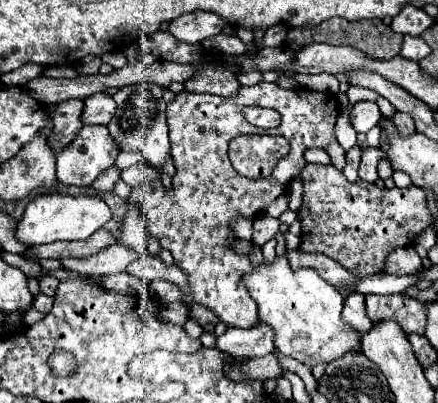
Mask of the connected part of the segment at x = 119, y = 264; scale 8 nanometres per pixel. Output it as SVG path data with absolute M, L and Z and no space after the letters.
M115 243L91 257L83 257L83 259L65 257L65 259L61 259L61 267L67 271L75 271L79 275L89 275L89 277L91 275L109 275L109 273L125 271L127 263L131 263L131 259L137 259L137 257L141 257L141 255Z

